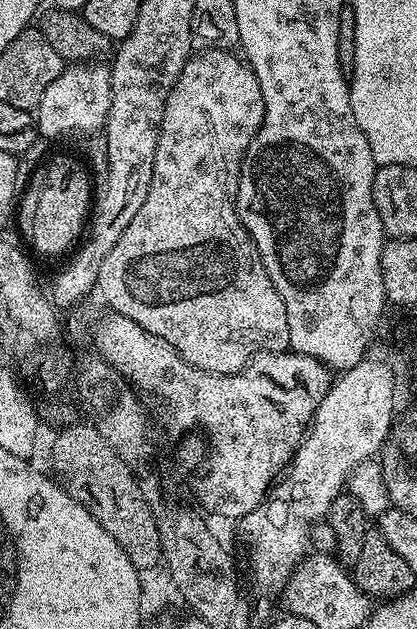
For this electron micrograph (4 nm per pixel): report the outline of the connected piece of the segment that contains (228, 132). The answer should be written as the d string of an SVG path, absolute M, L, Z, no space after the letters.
M205 49L197 52L190 56L167 99L159 143L155 151L155 167L151 175L151 183L147 187L147 199L143 199L143 207L139 207L135 219L127 223L127 231L119 235L119 243L111 247L111 255L103 259L103 267L97 276L97 289L105 296L105 301L109 304L108 308L112 312L139 323L139 327L151 331L151 335L159 335L159 339L167 339L167 343L174 345L181 357L187 359L187 363L208 373L238 373L259 353L284 353L289 349L287 307L279 291L275 291L263 267L257 244L249 238L249 232L245 230L237 214L237 180L241 178L241 162L245 159L245 152L251 139L263 123L265 104L263 91L259 87L259 79L255 79L248 64L236 52L223 49Z

